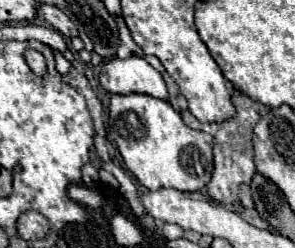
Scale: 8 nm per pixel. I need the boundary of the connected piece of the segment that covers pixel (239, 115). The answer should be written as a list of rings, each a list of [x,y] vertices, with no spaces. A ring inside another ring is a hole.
[[[234,92],[232,94],[234,106],[236,106],[236,116],[230,122],[222,122],[218,126],[204,126],[202,122],[198,122],[190,110],[182,112],[182,120],[186,126],[194,128],[194,130],[206,130],[214,136],[214,172],[212,172],[212,180],[208,182],[206,190],[208,196],[218,202],[218,204],[240,204],[240,184],[250,184],[256,166],[254,166],[254,154],[252,154],[252,128],[256,126],[256,122],[268,112],[268,108],[260,102],[250,100],[248,96]]]

